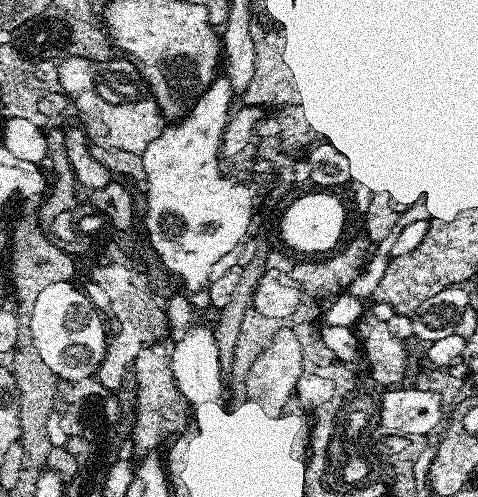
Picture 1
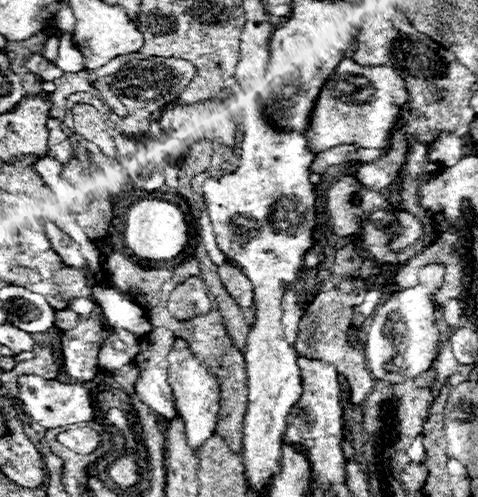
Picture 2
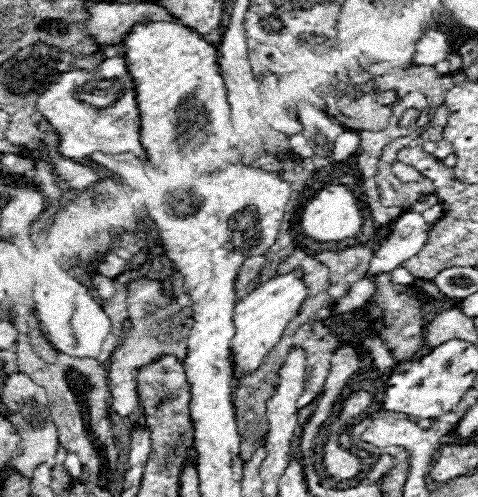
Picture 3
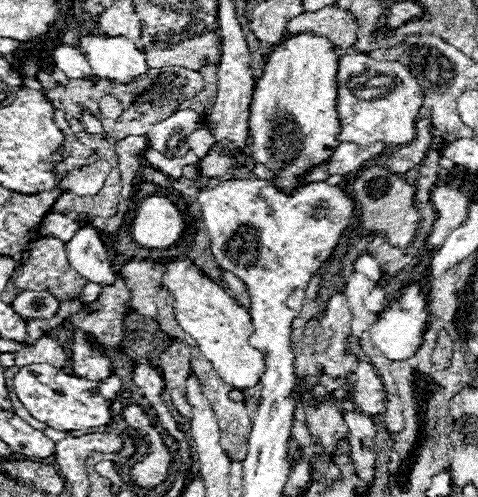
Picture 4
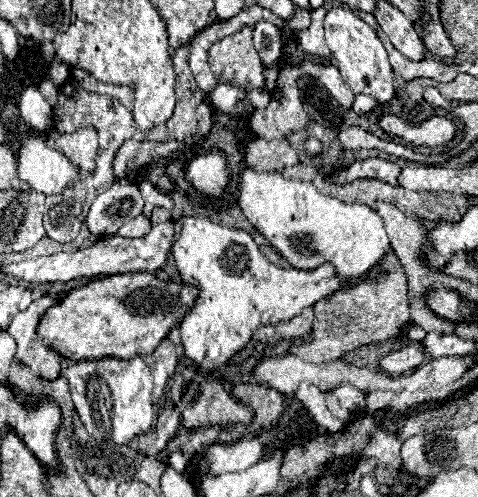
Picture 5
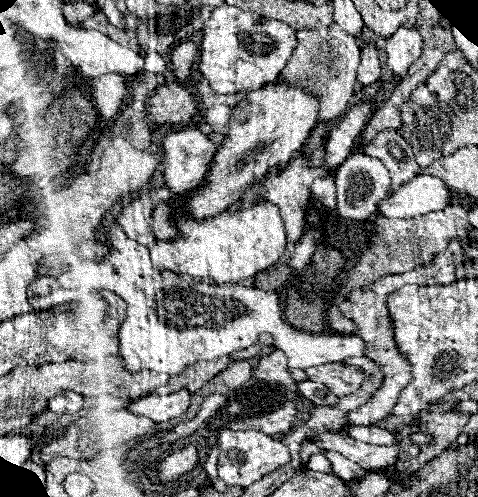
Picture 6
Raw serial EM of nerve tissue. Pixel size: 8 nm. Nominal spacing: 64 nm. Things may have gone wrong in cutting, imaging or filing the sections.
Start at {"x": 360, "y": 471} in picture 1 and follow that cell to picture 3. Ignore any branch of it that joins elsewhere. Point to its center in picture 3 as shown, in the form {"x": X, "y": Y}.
{"x": 340, "y": 465}

